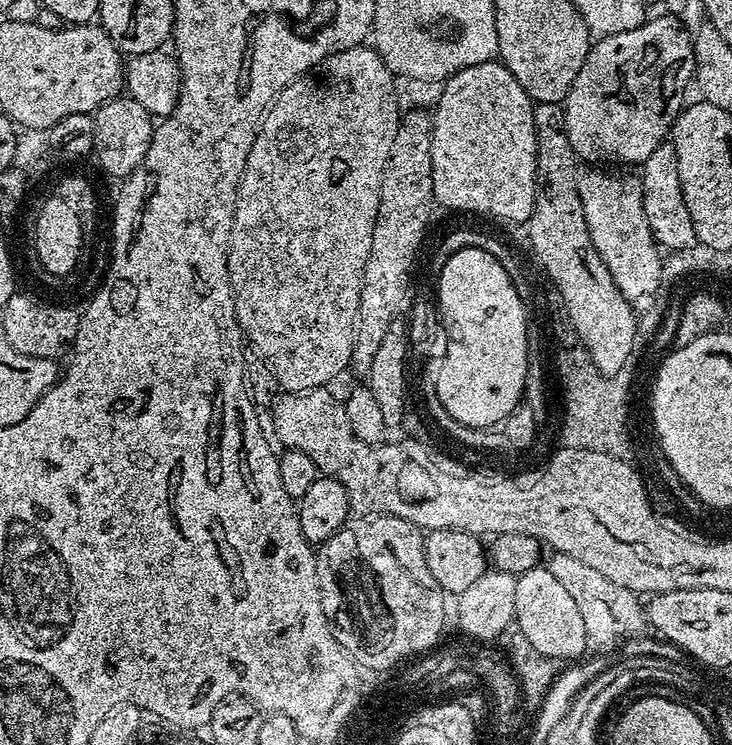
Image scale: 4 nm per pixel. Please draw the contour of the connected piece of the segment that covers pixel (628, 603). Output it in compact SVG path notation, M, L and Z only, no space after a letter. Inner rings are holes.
M555 551L552 556L549 562L546 562L548 572L558 579L558 582L565 587L566 594L569 594L574 601L574 606L577 607L586 628L586 637L593 647L610 646L613 643L614 646L617 642L635 637L643 631L644 614L641 609L639 611L636 608L637 593L611 582L598 570L591 569L572 555Z

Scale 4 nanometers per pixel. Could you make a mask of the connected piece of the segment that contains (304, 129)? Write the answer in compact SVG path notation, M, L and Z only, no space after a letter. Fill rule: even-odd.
M357 46L325 56L324 61L311 74L305 74L287 84L264 113L256 131L254 146L246 158L244 172L240 175L240 188L236 192L236 209L232 215L232 237L228 243L228 276L232 280L232 293L236 296L236 317L240 331L249 341L257 344L272 365L281 389L303 392L309 388L331 385L331 380L352 363L352 347L356 337L356 319L360 305L360 283L364 277L366 258L378 214L378 198L382 170L400 125L402 108L396 105L396 88L392 85L394 73L384 65L384 58L372 46Z

